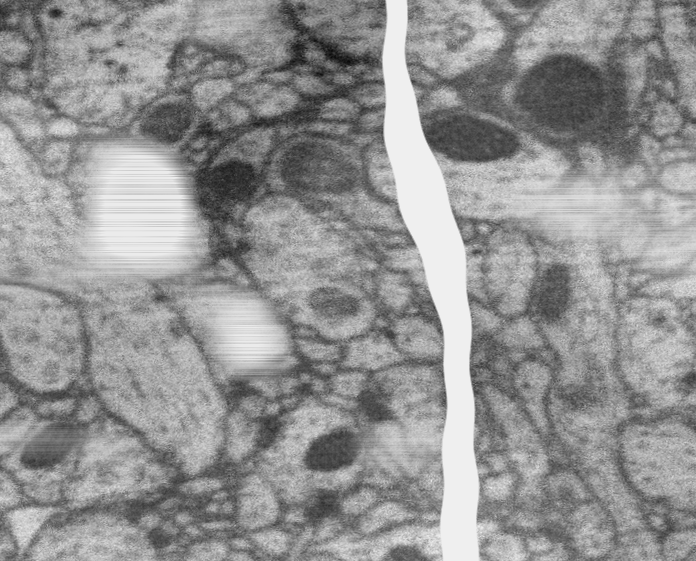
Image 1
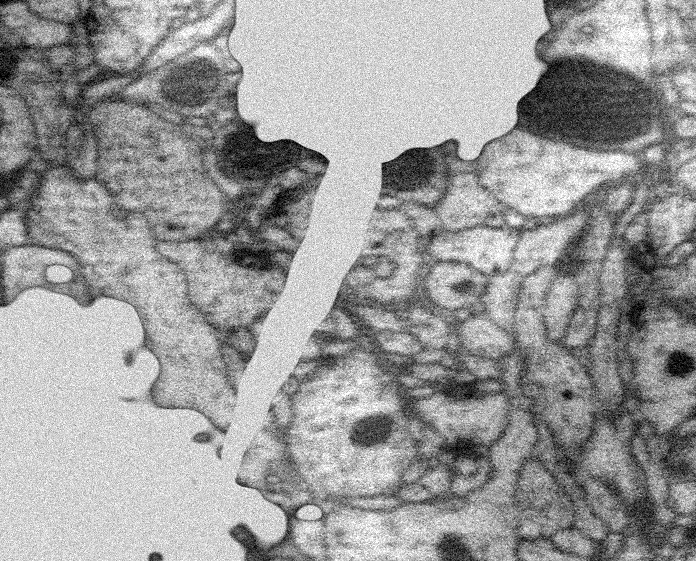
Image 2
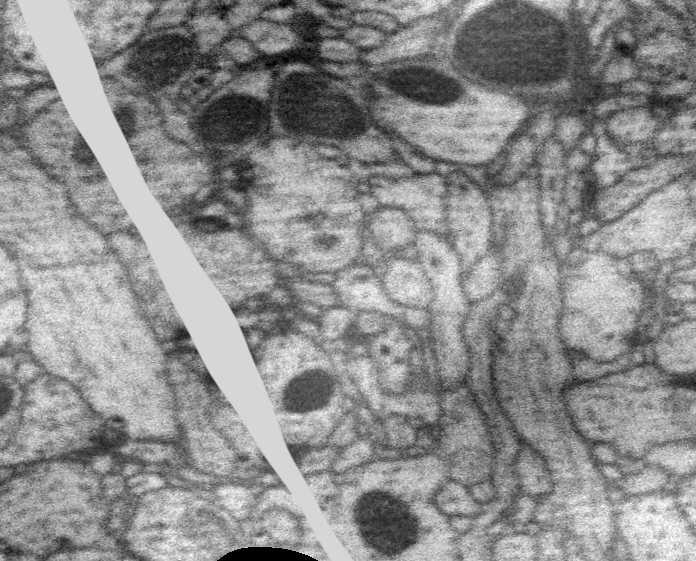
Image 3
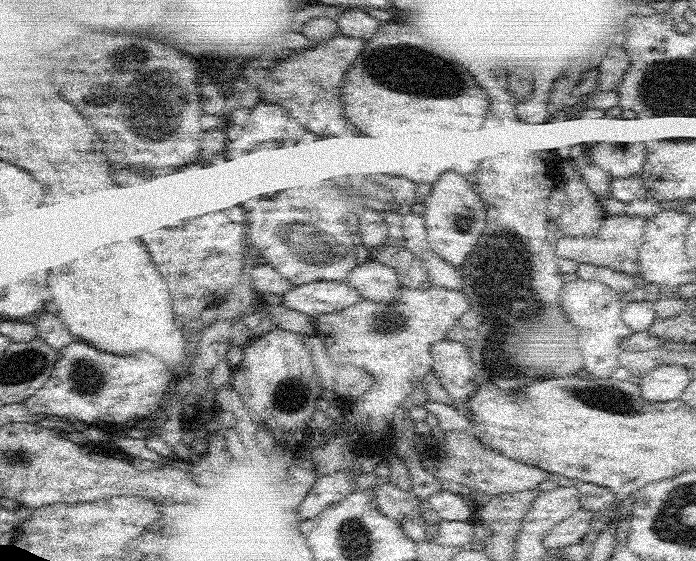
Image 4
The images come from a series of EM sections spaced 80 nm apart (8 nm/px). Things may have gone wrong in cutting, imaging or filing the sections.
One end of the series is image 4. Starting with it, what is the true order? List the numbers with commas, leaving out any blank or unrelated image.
4, 1, 3, 2

